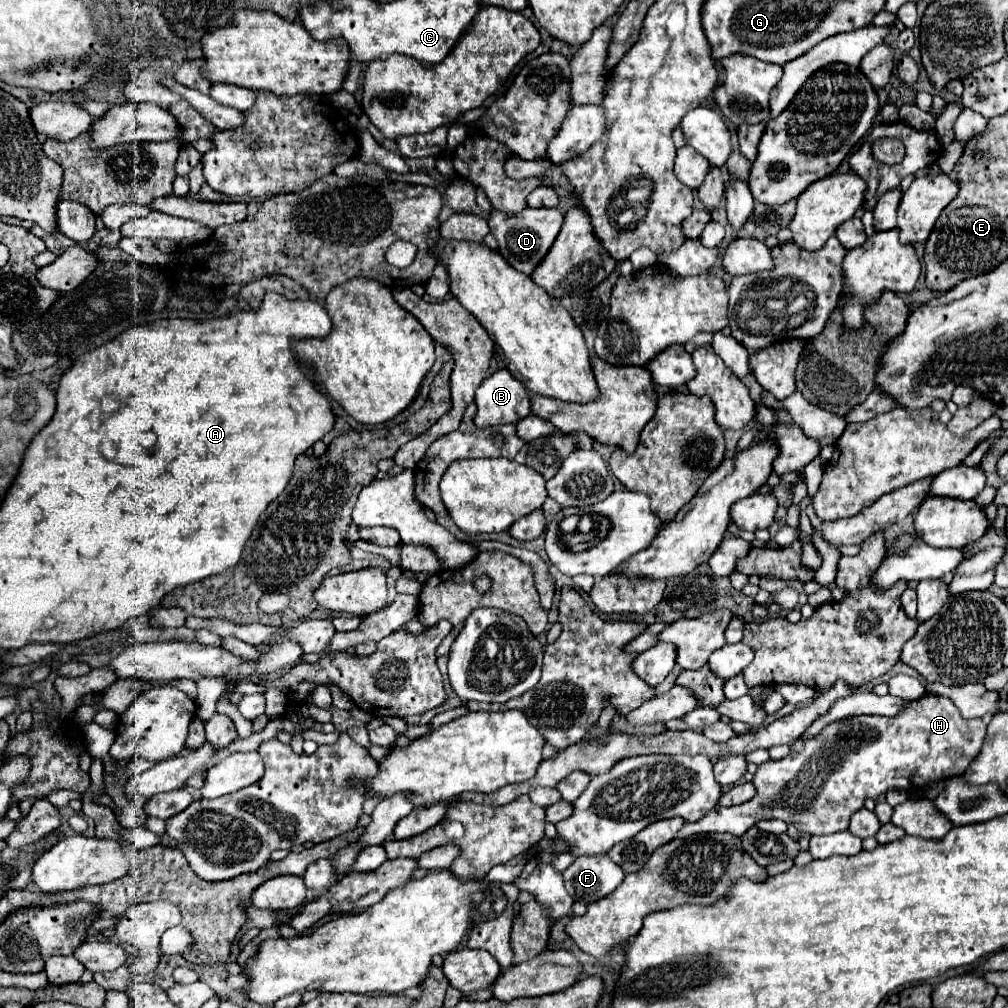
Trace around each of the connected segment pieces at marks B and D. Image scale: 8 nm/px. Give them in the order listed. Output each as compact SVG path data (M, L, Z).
M504 368L488 376L476 390L478 412L474 424L480 428L516 424L530 414L526 388Z
M526 208L518 214L502 214L500 224L510 224L504 232L494 232L498 238L498 250L510 266L524 274L532 274L540 260L548 254L564 222L564 214L558 208Z

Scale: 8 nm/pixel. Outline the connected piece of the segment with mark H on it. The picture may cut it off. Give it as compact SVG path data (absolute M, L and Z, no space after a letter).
M926 694L924 698L910 702L896 716L856 716L846 718L844 722L834 722L826 726L812 742L796 742L792 746L792 754L784 760L768 760L758 766L752 784L756 786L756 796L740 806L722 808L716 806L708 818L702 818L696 824L684 824L676 838L688 838L700 832L730 832L742 836L750 826L758 820L778 818L786 824L794 824L800 832L814 834L834 834L848 830L850 816L864 806L866 798L876 800L878 794L886 794L890 790L920 790L930 782L940 782L952 776L960 776L972 762L972 758L980 752L980 746L986 736L986 724L982 718L966 720L960 710L944 698Z

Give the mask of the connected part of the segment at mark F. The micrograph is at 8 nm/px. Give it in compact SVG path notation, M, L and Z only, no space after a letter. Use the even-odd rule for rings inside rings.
M608 856L576 858L562 876L568 894L572 894L574 900L582 900L586 904L608 896L624 880L624 872Z

